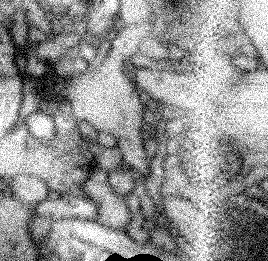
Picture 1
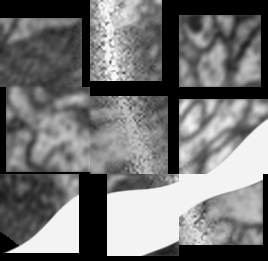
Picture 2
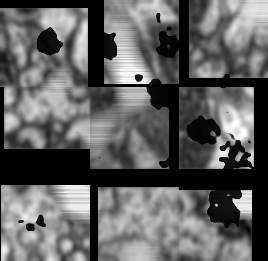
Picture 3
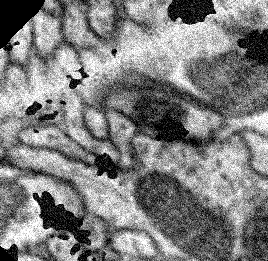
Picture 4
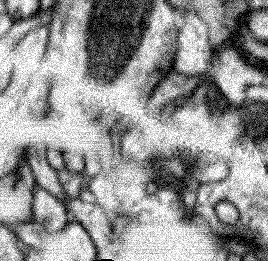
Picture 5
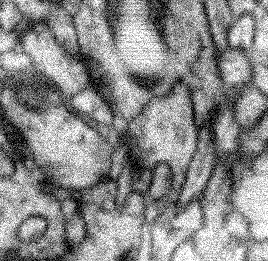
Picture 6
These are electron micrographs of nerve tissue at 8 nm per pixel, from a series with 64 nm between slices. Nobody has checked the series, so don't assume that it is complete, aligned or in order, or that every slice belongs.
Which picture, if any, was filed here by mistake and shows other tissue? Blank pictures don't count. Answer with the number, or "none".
1

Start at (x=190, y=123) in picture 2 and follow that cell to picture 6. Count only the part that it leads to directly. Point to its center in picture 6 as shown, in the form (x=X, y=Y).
(x=162, y=183)

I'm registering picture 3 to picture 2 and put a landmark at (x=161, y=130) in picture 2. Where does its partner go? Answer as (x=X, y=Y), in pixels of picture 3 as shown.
(x=30, y=81)

